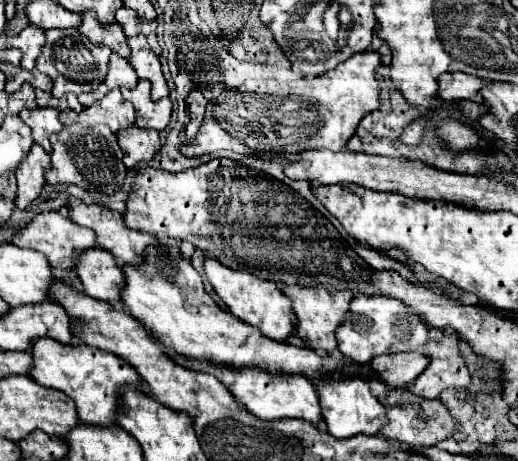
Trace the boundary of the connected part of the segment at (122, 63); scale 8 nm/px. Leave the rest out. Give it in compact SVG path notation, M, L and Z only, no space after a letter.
M112 54L110 70L108 70L108 76L102 82L102 86L96 92L78 96L78 100L82 106L90 106L94 100L100 100L112 88L134 88L136 84L138 84L138 76L136 76L136 70L130 66L130 62L126 58Z

